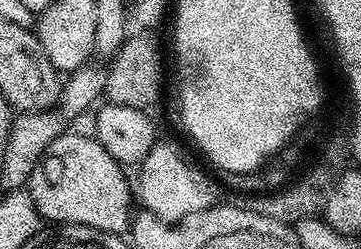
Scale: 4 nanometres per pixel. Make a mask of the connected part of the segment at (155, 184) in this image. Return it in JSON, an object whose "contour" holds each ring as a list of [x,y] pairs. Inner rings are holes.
{"contour":[[[159,139],[148,150],[148,158],[144,158],[140,165],[142,173],[136,180],[136,196],[142,199],[141,207],[156,218],[167,222],[187,220],[190,216],[197,216],[207,208],[215,207],[213,184],[206,182],[204,173],[196,172],[192,157],[178,144],[170,140]]]}

